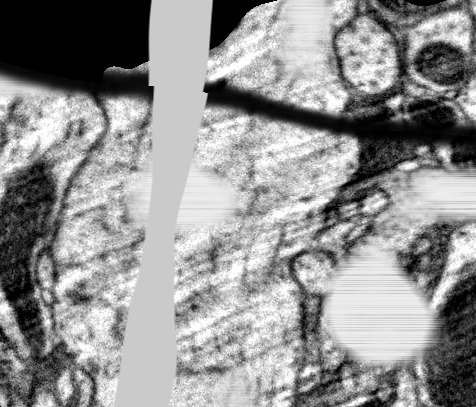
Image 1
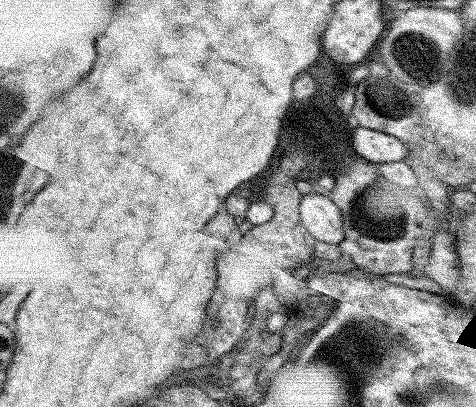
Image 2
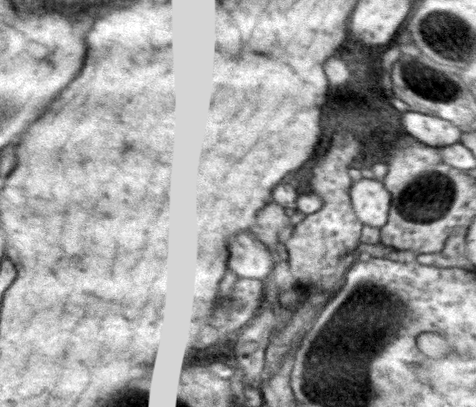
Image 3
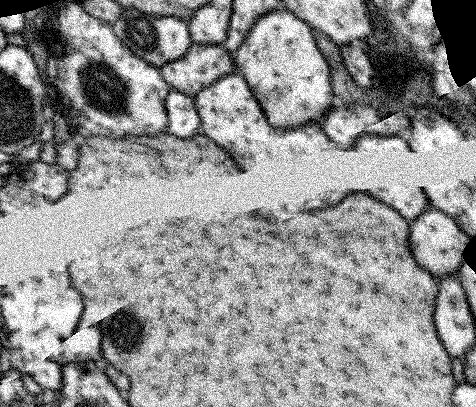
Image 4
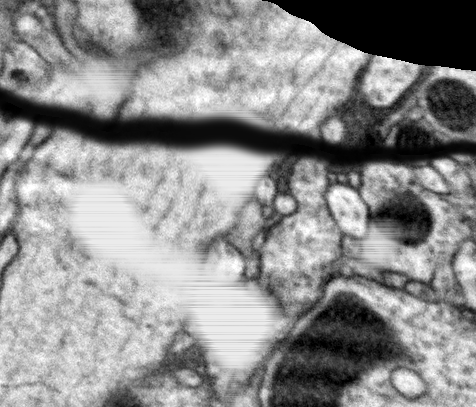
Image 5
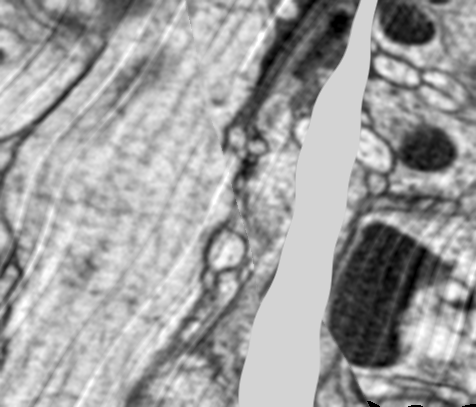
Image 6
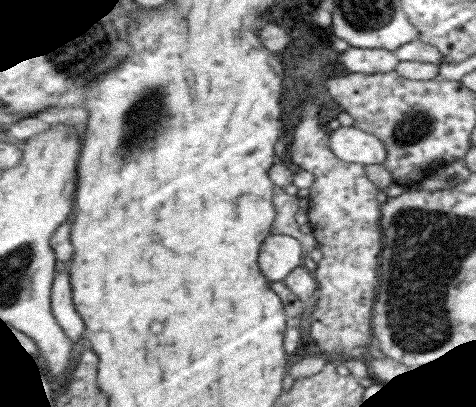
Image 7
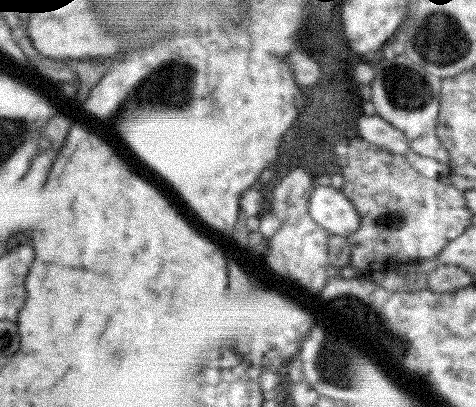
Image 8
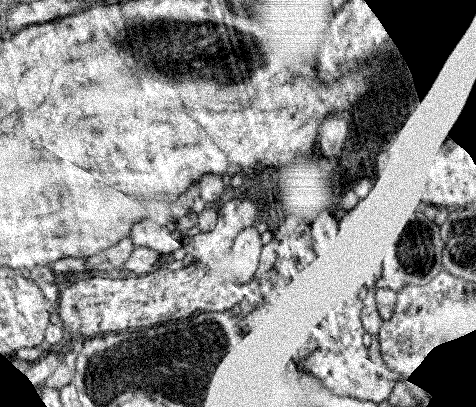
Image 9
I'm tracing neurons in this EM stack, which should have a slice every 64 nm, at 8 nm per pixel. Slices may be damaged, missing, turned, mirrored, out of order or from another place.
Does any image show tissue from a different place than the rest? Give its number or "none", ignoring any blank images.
4

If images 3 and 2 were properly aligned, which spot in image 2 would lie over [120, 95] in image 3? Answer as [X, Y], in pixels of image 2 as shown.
[123, 101]

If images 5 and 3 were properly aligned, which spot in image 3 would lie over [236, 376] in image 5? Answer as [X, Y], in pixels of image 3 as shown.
[267, 367]

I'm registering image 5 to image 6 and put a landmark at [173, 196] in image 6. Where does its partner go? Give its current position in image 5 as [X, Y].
[179, 189]

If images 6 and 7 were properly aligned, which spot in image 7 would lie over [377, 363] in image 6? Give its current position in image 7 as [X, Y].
[437, 344]

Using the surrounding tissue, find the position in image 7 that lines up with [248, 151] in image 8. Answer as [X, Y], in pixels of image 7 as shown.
[253, 130]

